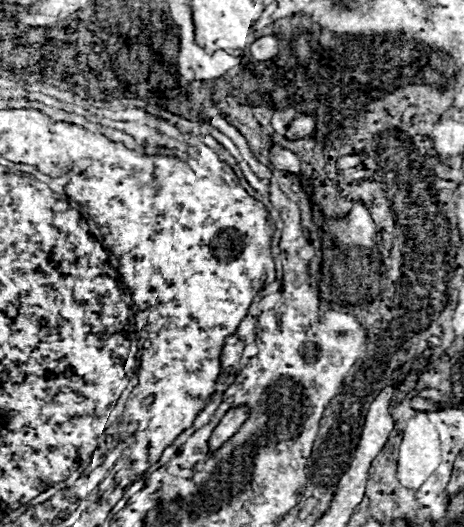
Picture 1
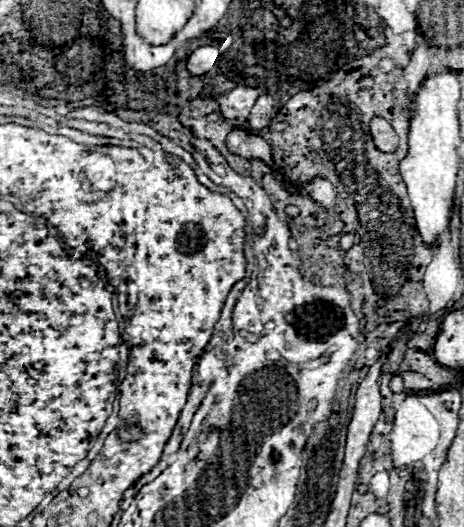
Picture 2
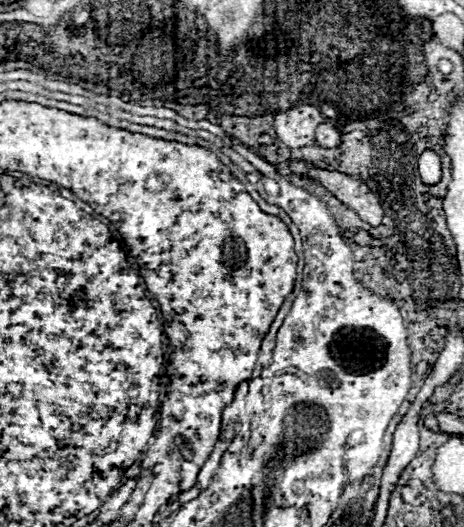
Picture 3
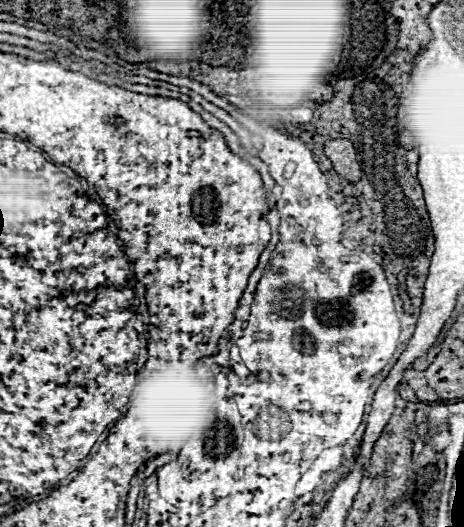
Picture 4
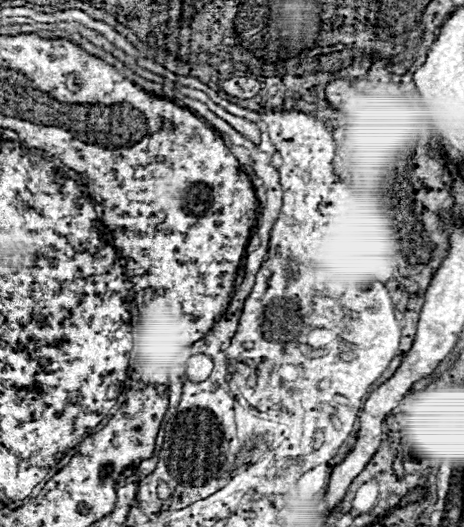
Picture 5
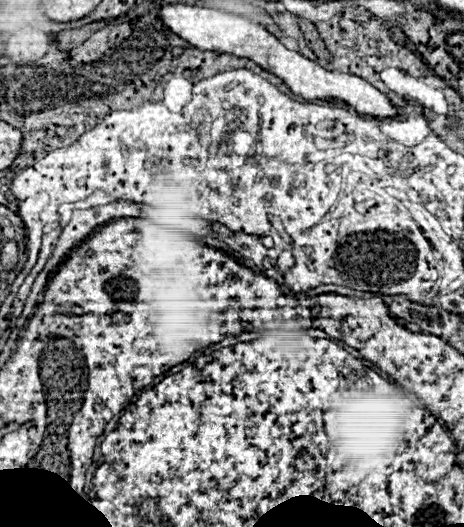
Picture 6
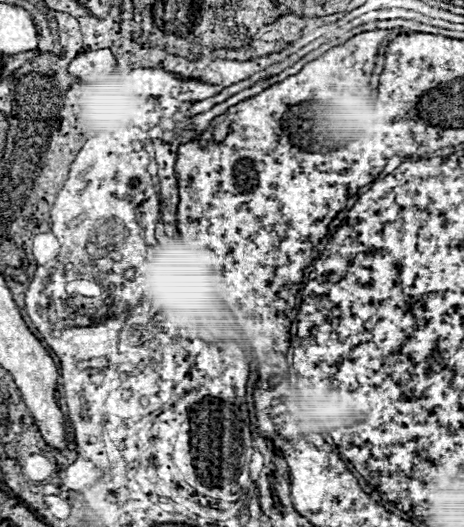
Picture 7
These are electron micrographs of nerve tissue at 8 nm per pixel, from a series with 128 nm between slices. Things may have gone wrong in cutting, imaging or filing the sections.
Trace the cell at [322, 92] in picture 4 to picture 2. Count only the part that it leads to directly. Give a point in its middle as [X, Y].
[262, 113]

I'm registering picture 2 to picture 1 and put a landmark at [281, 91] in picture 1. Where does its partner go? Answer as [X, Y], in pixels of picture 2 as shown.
[227, 90]

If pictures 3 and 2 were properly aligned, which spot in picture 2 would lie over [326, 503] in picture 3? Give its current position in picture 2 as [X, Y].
[293, 471]

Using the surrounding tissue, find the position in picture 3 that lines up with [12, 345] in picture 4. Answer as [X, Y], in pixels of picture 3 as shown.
[37, 383]

